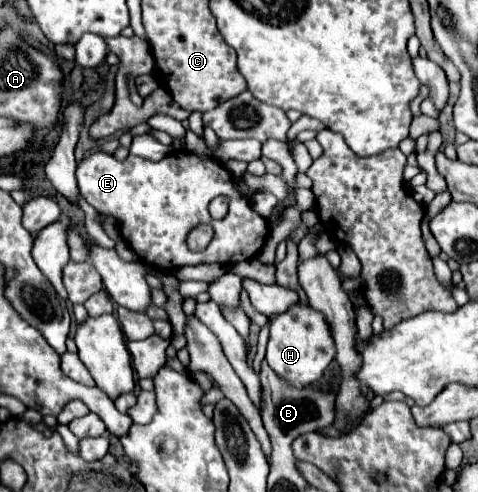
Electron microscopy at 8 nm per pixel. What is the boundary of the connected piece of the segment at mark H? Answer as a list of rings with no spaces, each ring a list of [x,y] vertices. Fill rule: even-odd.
[[[294,303],[288,311],[272,317],[266,361],[276,371],[278,377],[290,381],[292,385],[302,385],[302,387],[312,385],[324,375],[334,355],[336,347],[334,347],[334,337],[330,333],[330,325],[326,317],[320,311],[310,309],[308,303],[306,305]]]

